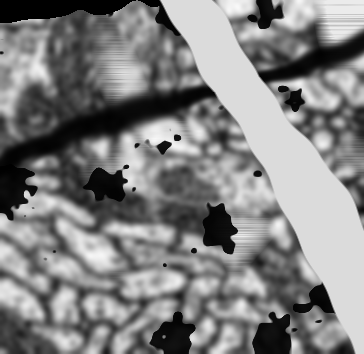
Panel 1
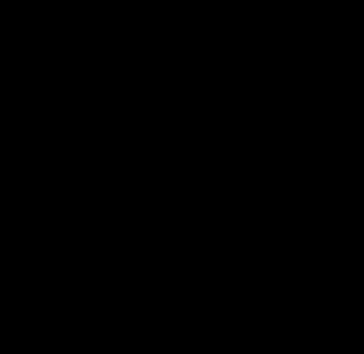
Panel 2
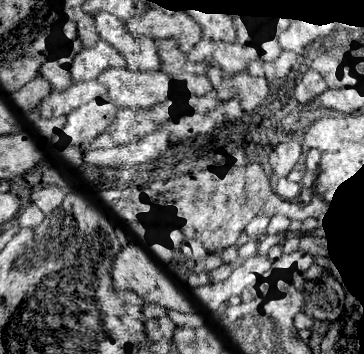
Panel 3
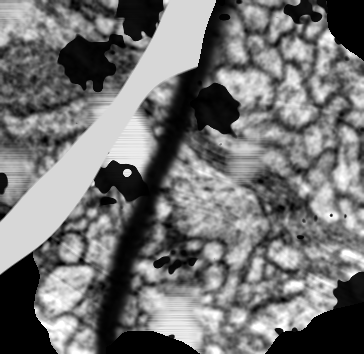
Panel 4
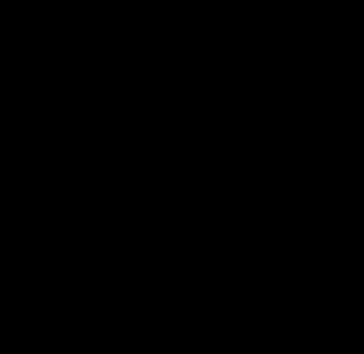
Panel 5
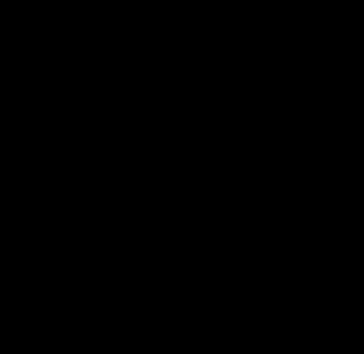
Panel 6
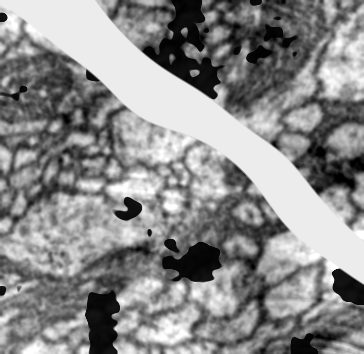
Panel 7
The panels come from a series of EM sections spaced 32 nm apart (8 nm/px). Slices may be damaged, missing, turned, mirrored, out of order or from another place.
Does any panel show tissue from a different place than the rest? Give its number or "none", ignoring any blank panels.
none

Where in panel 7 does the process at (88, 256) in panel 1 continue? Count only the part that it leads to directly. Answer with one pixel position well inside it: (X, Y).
(170, 330)

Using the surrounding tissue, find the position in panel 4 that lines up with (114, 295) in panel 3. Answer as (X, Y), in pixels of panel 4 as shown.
(83, 110)

